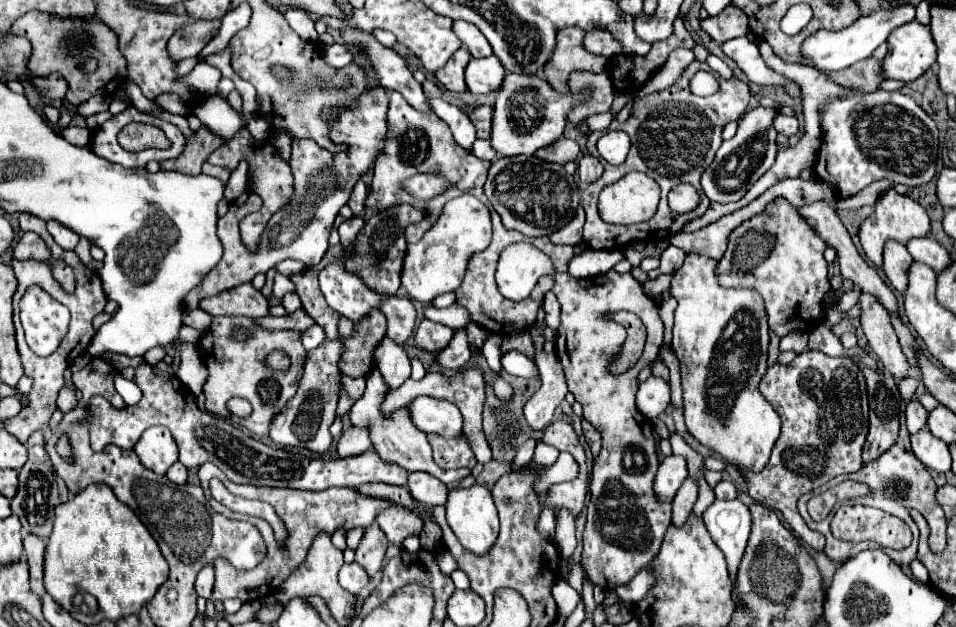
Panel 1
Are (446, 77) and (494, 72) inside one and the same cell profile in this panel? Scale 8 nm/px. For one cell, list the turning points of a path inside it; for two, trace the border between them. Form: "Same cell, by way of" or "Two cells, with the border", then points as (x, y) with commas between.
Two cells, with the border (467, 93), (464, 72), (467, 68), (467, 65), (469, 64), (469, 61), (472, 58)

